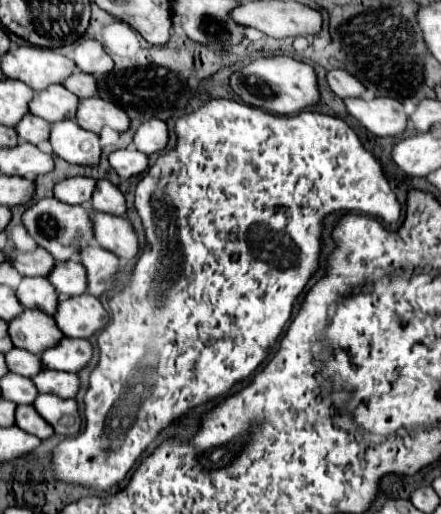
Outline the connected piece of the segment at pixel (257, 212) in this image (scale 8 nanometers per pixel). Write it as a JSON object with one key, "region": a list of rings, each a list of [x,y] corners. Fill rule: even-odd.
{"region":[[[214,98],[214,100],[208,100],[200,110],[194,110],[190,114],[176,118],[174,132],[176,132],[174,150],[170,150],[170,152],[166,150],[158,156],[158,160],[152,164],[152,168],[148,168],[142,182],[138,182],[136,198],[134,198],[134,206],[138,208],[136,212],[146,228],[146,240],[160,240],[161,244],[144,244],[144,250],[138,256],[138,262],[134,264],[134,268],[128,276],[128,282],[124,282],[122,286],[112,290],[110,298],[108,298],[110,322],[102,332],[98,332],[100,360],[90,374],[90,384],[84,394],[86,426],[120,426],[120,428],[86,428],[84,432],[76,434],[76,436],[64,438],[50,452],[50,460],[52,460],[50,480],[74,484],[74,486],[88,486],[96,494],[114,492],[120,486],[120,482],[126,478],[130,468],[136,464],[136,460],[146,452],[146,448],[160,436],[162,431],[170,428],[180,418],[184,418],[186,412],[190,412],[218,396],[228,394],[232,390],[232,386],[236,386],[240,380],[254,374],[254,370],[264,362],[264,356],[276,344],[284,324],[292,318],[292,306],[296,304],[302,288],[321,268],[318,259],[324,244],[322,230],[324,230],[326,216],[338,214],[338,212],[358,212],[358,214],[382,218],[386,224],[394,224],[394,222],[398,222],[400,212],[402,212],[402,204],[398,202],[394,190],[390,188],[380,164],[360,144],[356,132],[340,118],[318,114],[318,112],[308,112],[308,110],[304,110],[296,116],[278,116],[278,114],[268,114],[260,108],[252,108],[248,104],[240,104],[234,100]],[[178,229],[180,229],[179,244],[172,244],[172,234],[178,234]],[[158,332],[162,332],[162,338],[154,336]]]}

